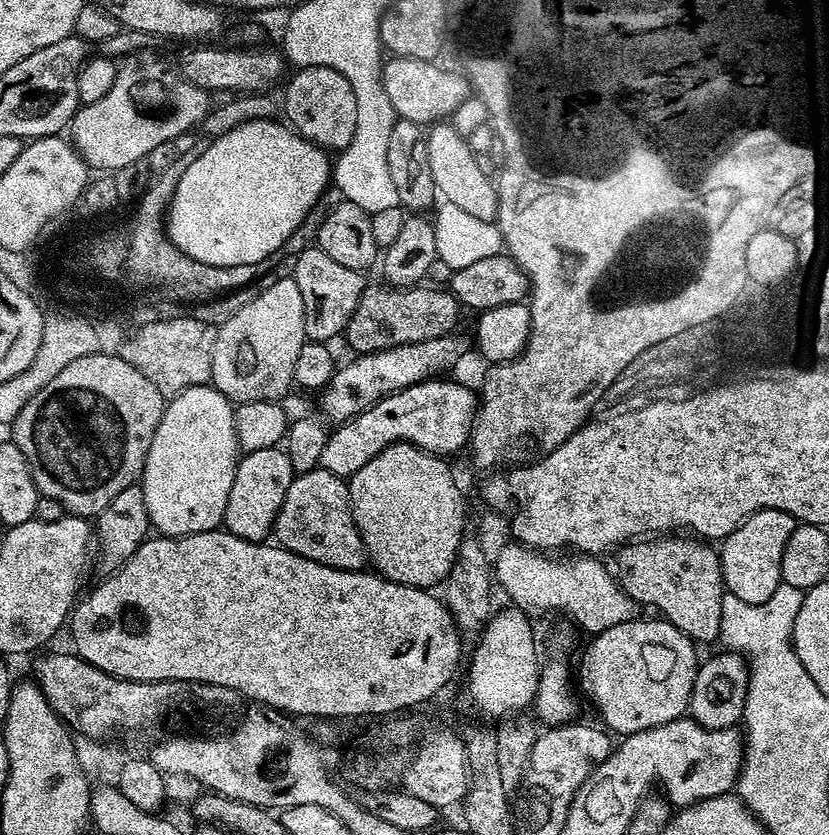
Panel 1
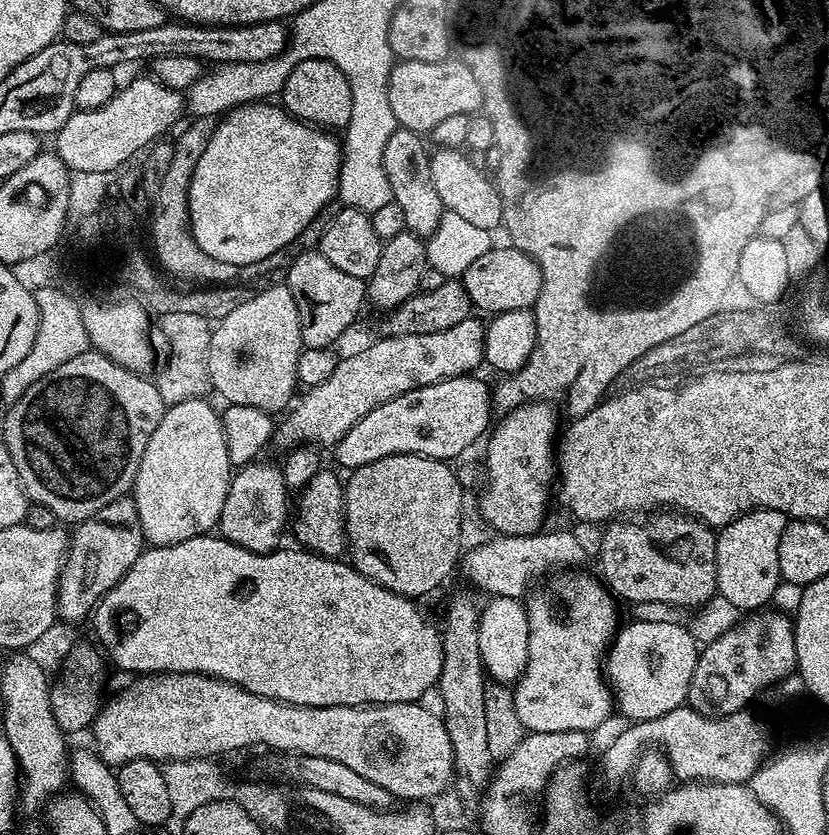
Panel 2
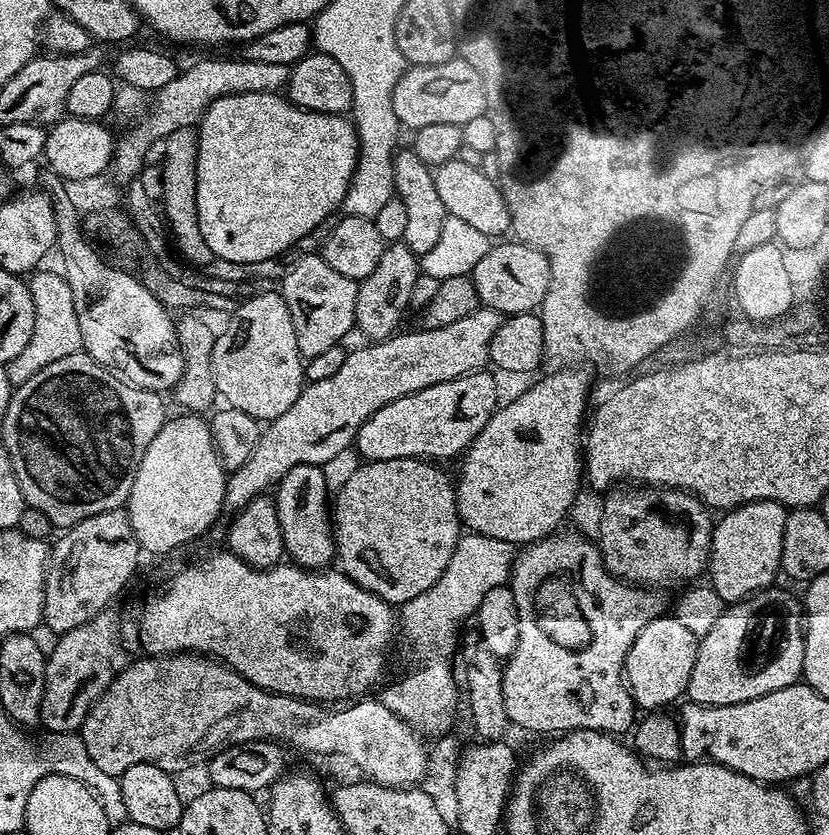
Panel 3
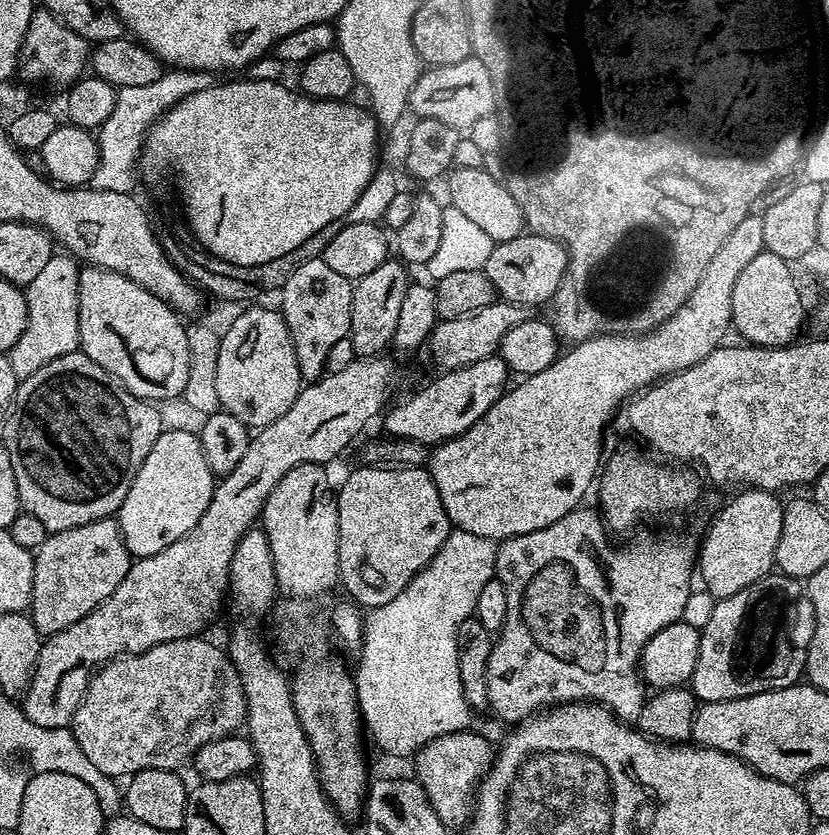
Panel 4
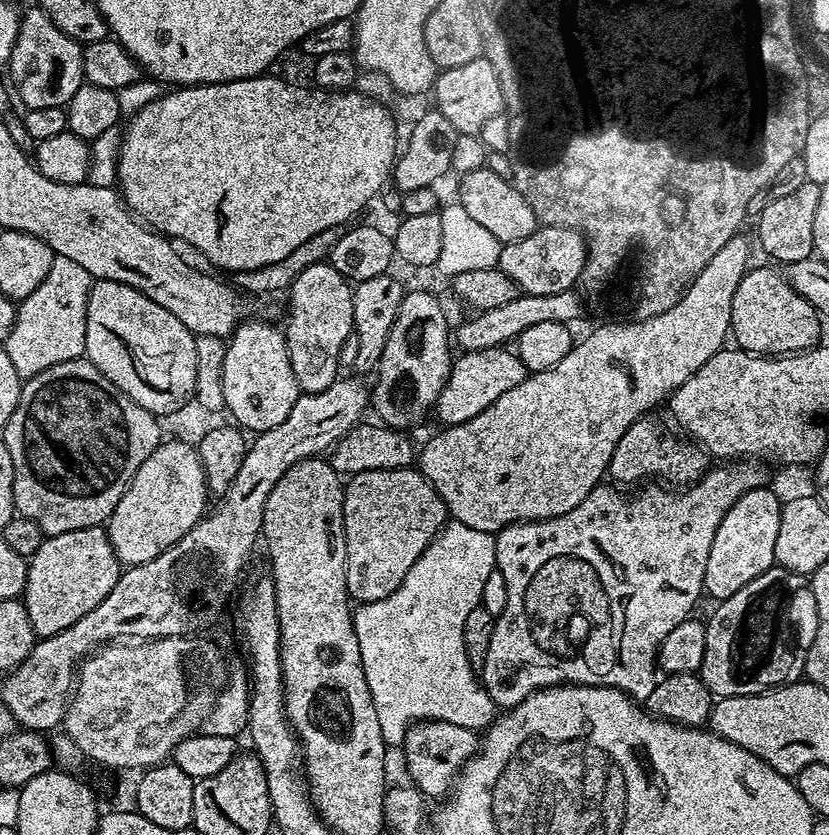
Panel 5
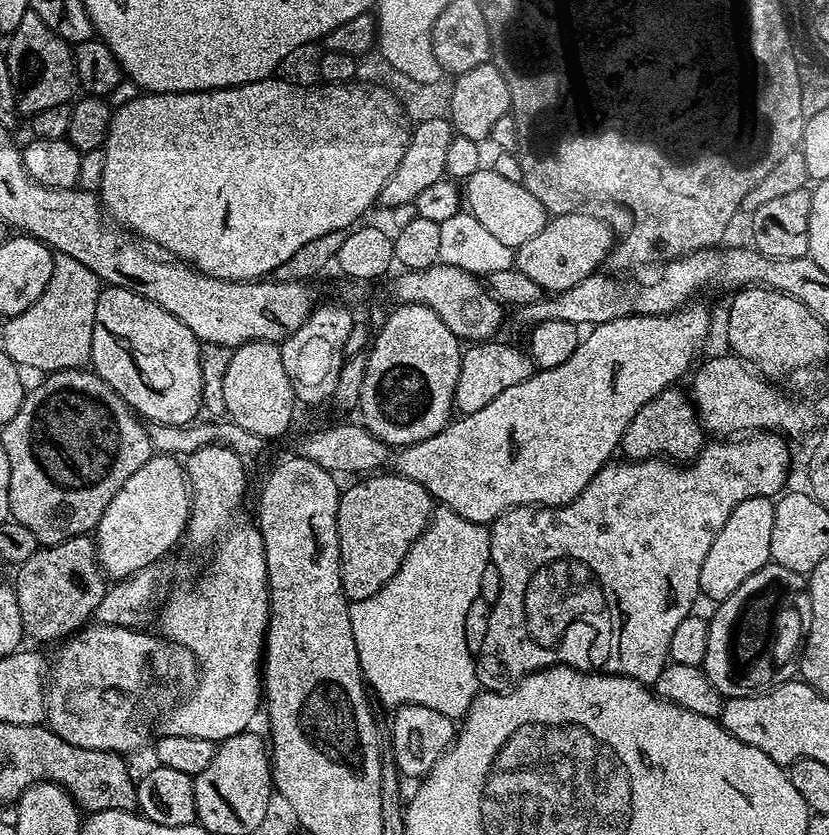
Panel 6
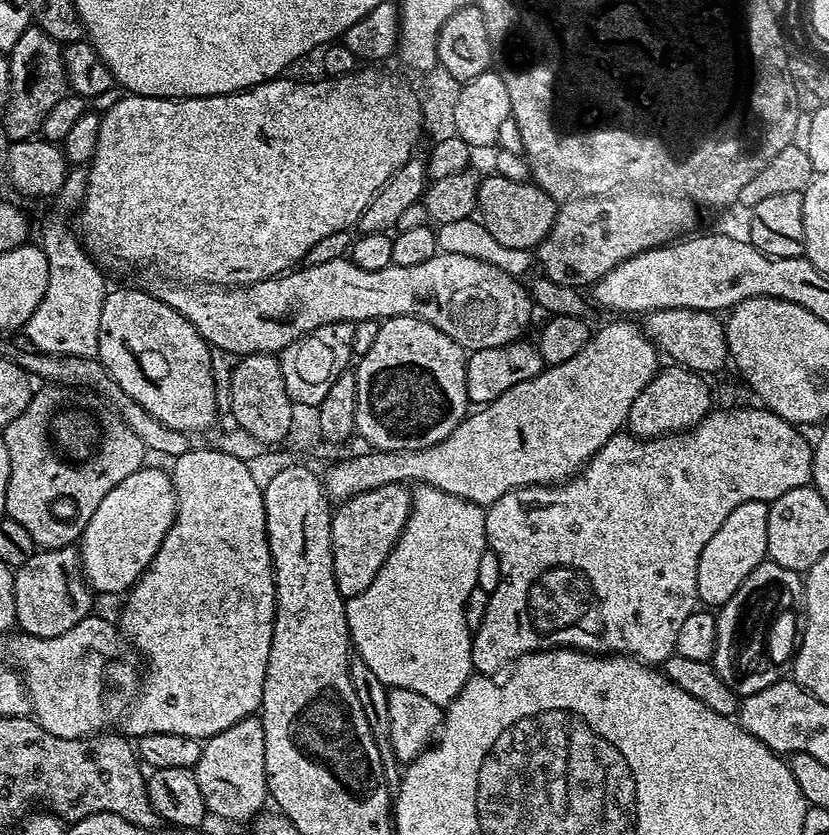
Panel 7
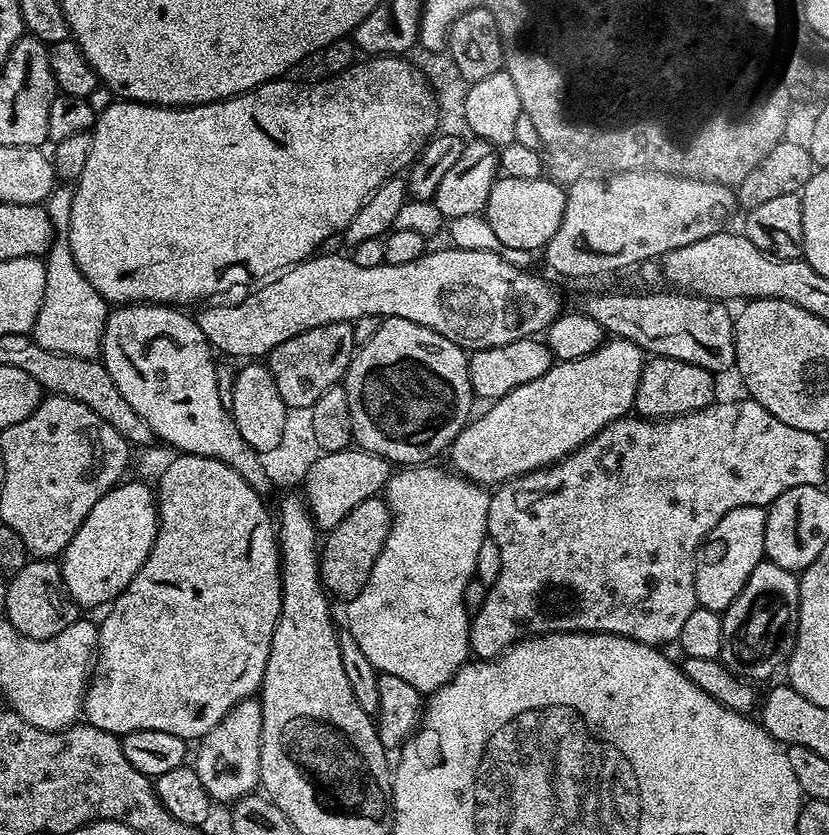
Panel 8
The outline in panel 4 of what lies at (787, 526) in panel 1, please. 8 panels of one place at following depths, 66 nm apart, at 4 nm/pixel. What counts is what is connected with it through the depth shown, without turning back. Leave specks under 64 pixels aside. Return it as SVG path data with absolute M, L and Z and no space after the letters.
M744 488L716 517L704 536L704 544L698 548L698 576L704 579L703 587L711 596L723 598L738 594L738 590L746 590L754 582L773 571L778 550L778 537L782 534L782 514L784 504L775 492L764 492L760 488Z

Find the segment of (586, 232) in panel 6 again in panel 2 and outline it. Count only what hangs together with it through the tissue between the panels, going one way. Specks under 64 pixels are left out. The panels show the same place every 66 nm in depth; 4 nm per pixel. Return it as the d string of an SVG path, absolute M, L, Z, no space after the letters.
M492 246L482 257L471 262L462 275L466 294L470 294L473 309L487 314L532 308L542 290L542 270L519 248Z

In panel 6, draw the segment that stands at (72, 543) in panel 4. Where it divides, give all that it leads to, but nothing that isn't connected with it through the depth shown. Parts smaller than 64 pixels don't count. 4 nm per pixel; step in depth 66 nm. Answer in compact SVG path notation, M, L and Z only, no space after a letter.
M91 535L75 536L57 544L37 547L36 553L26 558L26 562L19 565L17 572L20 573L17 574L16 580L14 579L14 587L18 594L18 607L22 610L24 634L29 641L60 642L79 633L95 617L96 608L102 602L106 591L106 577L96 563L96 541Z

